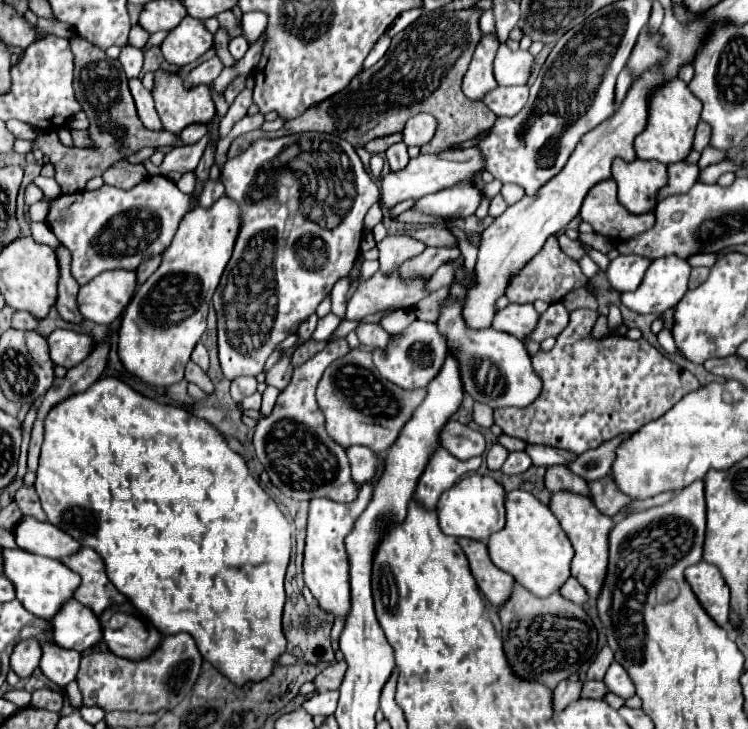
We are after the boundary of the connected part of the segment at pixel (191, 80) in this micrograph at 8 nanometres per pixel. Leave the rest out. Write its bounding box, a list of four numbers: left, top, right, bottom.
[183,56,223,88]

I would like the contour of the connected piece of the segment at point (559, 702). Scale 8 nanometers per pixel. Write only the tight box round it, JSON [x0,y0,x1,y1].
[553,680,583,712]

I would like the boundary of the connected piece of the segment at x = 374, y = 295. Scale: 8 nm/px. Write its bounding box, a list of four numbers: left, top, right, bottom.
[347,270,429,320]

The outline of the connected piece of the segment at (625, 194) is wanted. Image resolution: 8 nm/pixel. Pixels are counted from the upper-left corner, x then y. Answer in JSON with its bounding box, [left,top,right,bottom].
[613,160,667,214]

